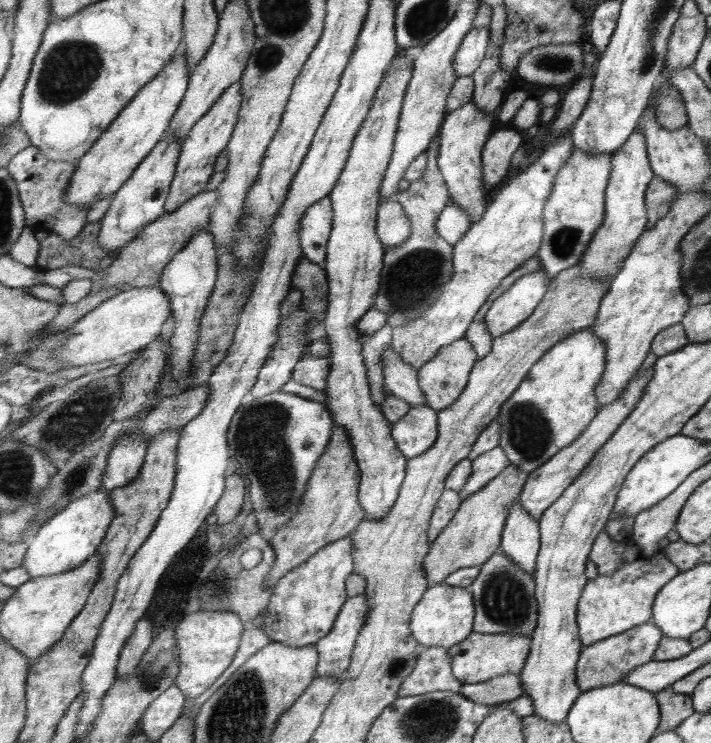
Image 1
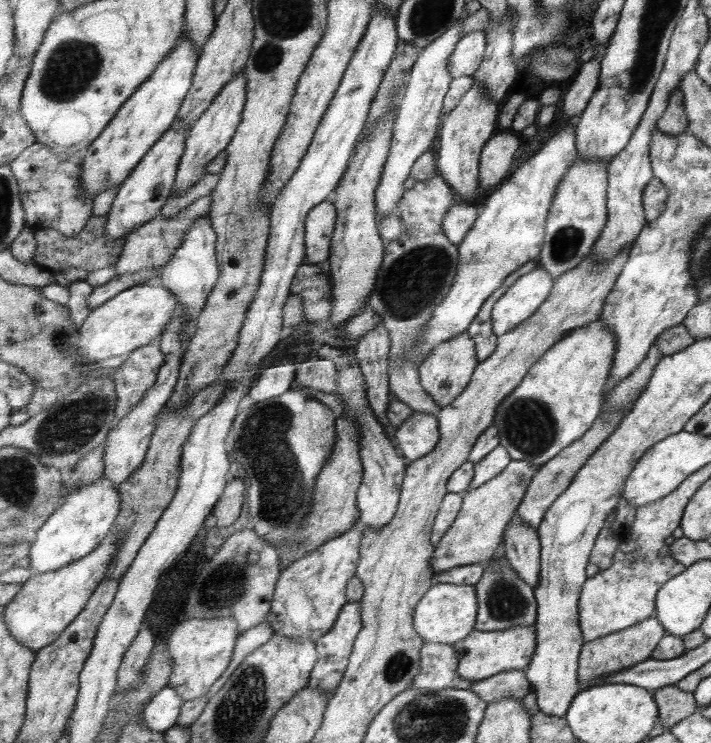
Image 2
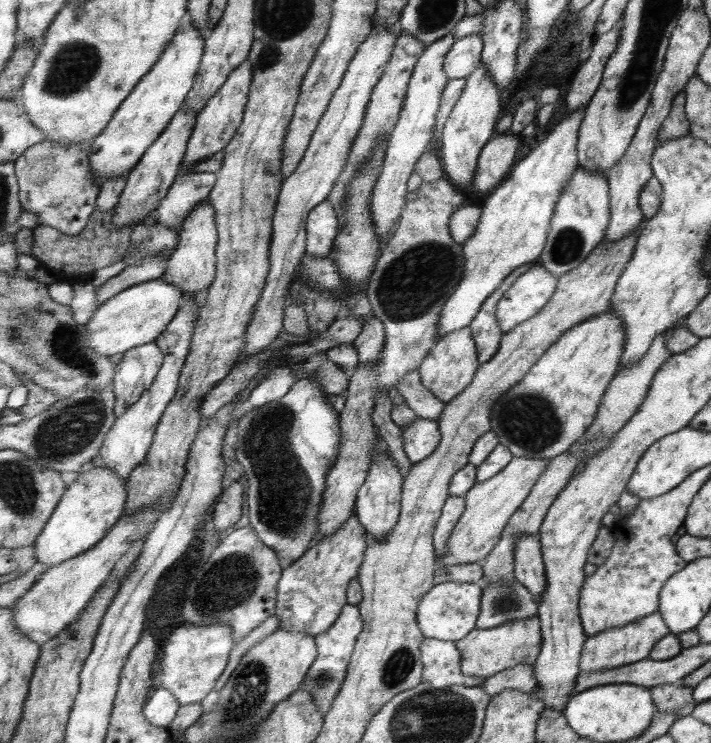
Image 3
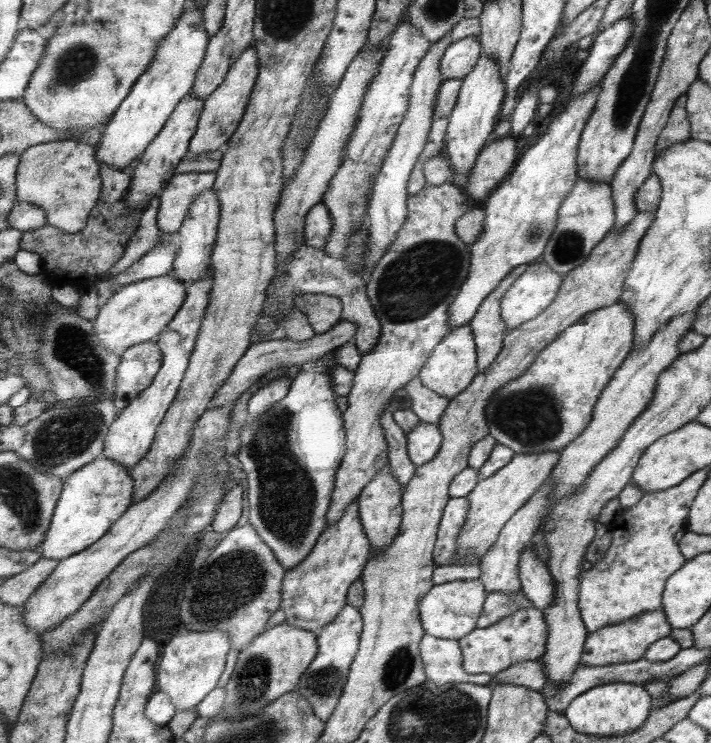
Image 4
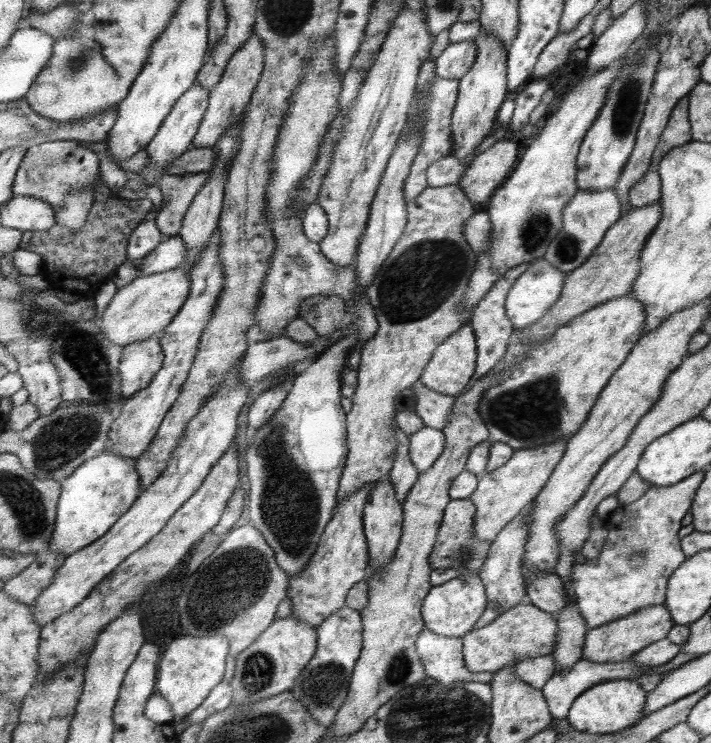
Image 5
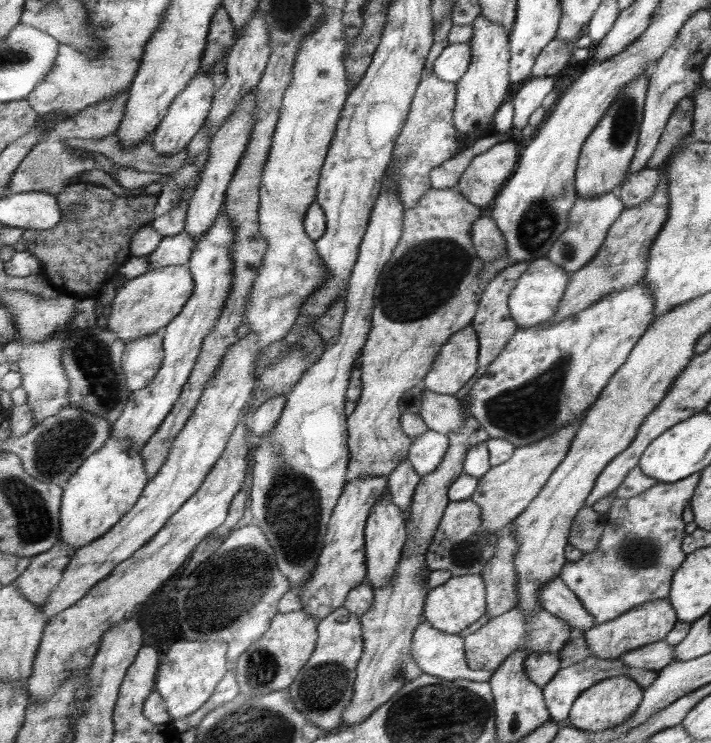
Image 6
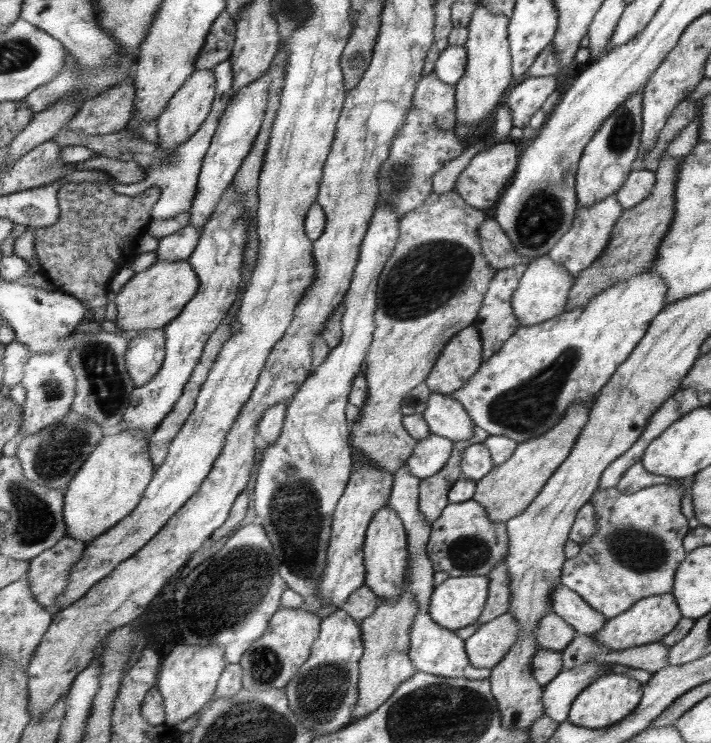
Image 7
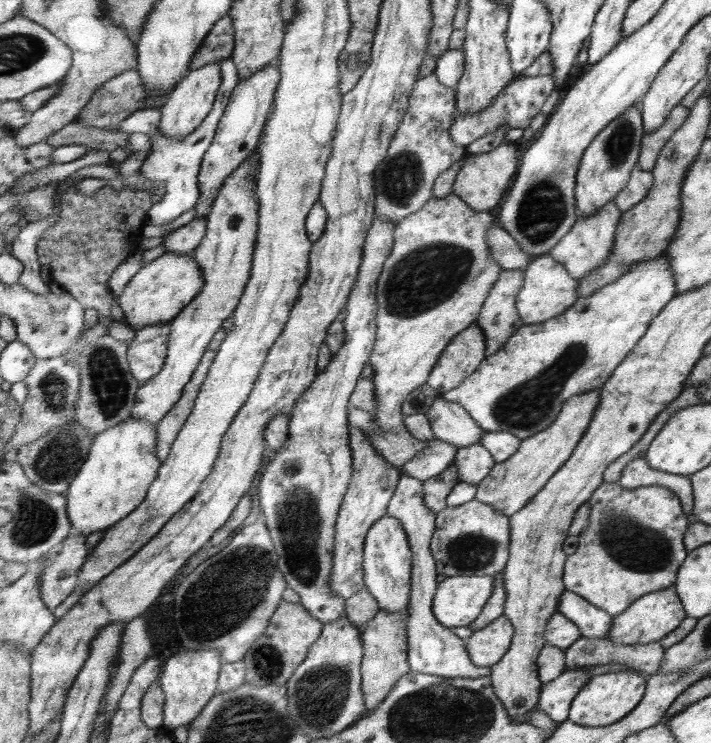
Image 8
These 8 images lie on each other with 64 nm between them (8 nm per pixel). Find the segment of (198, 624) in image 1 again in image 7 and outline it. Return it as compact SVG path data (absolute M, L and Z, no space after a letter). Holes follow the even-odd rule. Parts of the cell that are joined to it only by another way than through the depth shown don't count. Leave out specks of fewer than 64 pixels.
M183 642L174 646L164 658L158 680L159 690L164 695L168 725L175 727L178 722L187 721L206 708L217 690L227 663L226 650L219 645L197 646Z

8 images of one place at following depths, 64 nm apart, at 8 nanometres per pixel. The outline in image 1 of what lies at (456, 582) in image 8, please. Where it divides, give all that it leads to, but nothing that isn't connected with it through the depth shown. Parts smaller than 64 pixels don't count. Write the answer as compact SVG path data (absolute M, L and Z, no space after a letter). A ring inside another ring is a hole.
M441 583L429 587L412 614L413 636L424 646L441 646L450 649L459 645L474 631L476 601L472 591L463 586Z

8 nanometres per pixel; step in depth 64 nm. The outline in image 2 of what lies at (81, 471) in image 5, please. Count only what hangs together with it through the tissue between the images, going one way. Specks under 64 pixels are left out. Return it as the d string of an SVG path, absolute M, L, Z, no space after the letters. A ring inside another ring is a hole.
M105 474L65 497L63 503L42 526L32 544L30 568L34 574L59 570L91 554L113 532L121 512L121 503L119 485L107 479Z

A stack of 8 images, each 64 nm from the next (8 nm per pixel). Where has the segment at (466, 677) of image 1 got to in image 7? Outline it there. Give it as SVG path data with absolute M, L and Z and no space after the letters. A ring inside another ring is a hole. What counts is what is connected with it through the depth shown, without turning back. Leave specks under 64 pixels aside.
M551 611L542 618L536 639L541 649L564 651L578 634L572 623L565 622L560 614ZM511 613L498 616L495 620L482 624L479 630L466 640L466 651L471 664L475 668L495 668L516 645L518 638L520 638L520 630L519 621Z

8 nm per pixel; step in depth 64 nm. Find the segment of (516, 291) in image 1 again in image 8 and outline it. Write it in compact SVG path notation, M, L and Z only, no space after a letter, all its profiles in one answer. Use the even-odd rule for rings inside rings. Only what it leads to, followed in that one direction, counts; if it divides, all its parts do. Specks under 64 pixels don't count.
M551 254L536 256L525 272L525 280L517 295L517 308L525 325L537 324L559 317L580 298L580 279L572 274Z

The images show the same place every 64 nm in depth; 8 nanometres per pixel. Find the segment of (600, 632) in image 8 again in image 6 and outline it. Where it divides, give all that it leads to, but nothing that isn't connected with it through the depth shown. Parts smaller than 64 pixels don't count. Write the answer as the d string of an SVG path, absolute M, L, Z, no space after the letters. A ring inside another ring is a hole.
M559 576L540 590L540 601L545 610L565 619L571 626L589 631L599 625L596 618L583 606L582 600Z

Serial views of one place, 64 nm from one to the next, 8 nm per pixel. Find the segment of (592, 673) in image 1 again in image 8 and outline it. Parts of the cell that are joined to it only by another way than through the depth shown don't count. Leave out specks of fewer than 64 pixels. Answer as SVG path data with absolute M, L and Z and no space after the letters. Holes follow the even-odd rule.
M675 584L668 589L655 590L638 598L627 610L613 619L608 638L617 644L639 645L659 642L669 634L686 617L679 595L676 594Z

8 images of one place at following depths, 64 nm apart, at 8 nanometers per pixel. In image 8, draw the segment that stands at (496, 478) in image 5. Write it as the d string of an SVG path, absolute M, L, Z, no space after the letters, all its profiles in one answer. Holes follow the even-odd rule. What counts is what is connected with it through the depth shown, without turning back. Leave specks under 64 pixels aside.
M598 388L569 399L549 429L523 441L515 454L507 461L498 463L491 474L477 485L476 499L494 506L505 516L511 517L520 512L572 458L573 451L580 445L600 408L601 391L602 388Z

